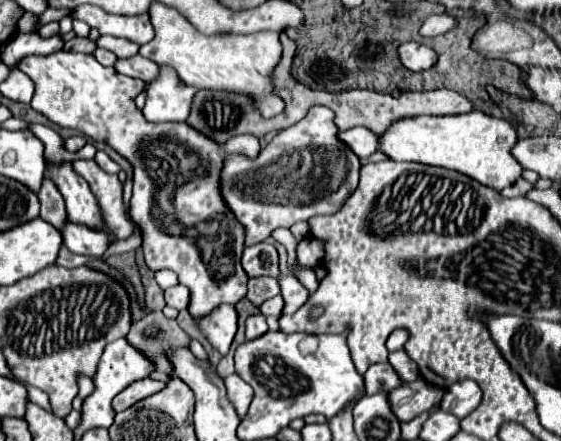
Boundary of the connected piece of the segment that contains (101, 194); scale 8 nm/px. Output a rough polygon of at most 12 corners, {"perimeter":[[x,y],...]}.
{"perimeter":[[75,160],[115,238],[131,236],[123,186],[93,160]]}

